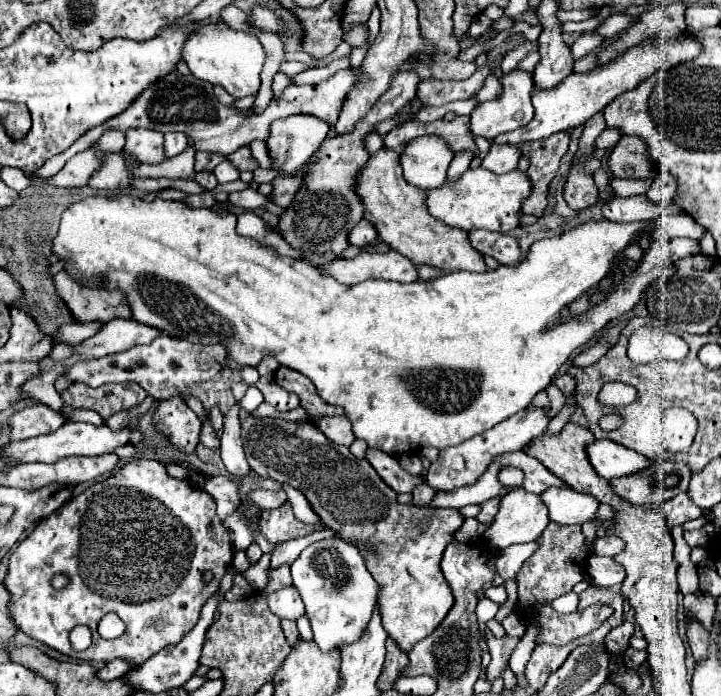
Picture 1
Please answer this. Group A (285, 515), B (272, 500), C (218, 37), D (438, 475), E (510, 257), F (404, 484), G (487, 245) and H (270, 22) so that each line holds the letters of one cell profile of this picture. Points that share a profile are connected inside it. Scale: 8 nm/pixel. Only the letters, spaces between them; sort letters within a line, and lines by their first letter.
A
B
C
D
E G
F
H

